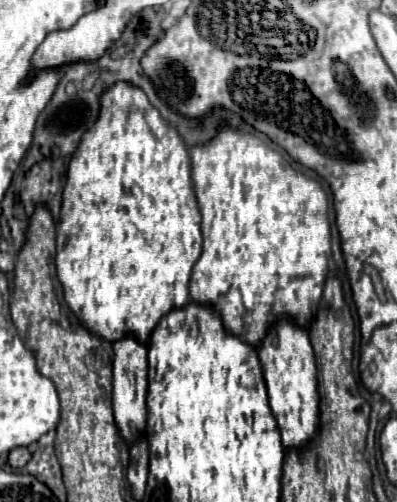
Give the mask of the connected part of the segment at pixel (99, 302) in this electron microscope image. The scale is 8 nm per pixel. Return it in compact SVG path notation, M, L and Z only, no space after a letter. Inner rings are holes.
M116 82L108 90L104 90L100 96L100 112L96 122L90 130L84 132L76 152L70 158L66 184L64 184L64 200L62 200L62 212L58 220L58 236L56 236L56 268L58 268L58 280L64 290L64 300L70 306L70 310L88 326L92 332L100 334L102 338L108 338L110 342L116 342L124 336L134 336L140 342L148 342L148 334L152 332L152 326L168 314L168 310L174 310L176 306L184 306L188 302L188 282L192 274L192 266L200 258L202 252L202 232L200 232L200 210L198 200L194 194L192 184L192 172L190 172L190 156L188 148L178 134L178 130L162 118L162 114L150 104L146 92L130 82Z

